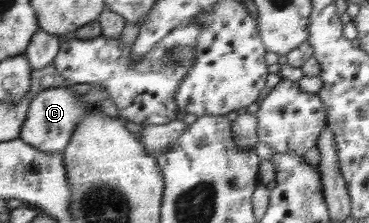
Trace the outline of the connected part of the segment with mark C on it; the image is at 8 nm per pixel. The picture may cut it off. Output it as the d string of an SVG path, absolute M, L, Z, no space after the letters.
M70 86L47 89L35 95L30 101L30 110L26 116L26 122L22 126L22 132L18 136L23 142L38 147L46 152L62 152L67 146L73 131L80 123L82 116L97 109L97 105L91 106L81 102L81 97L71 91Z

